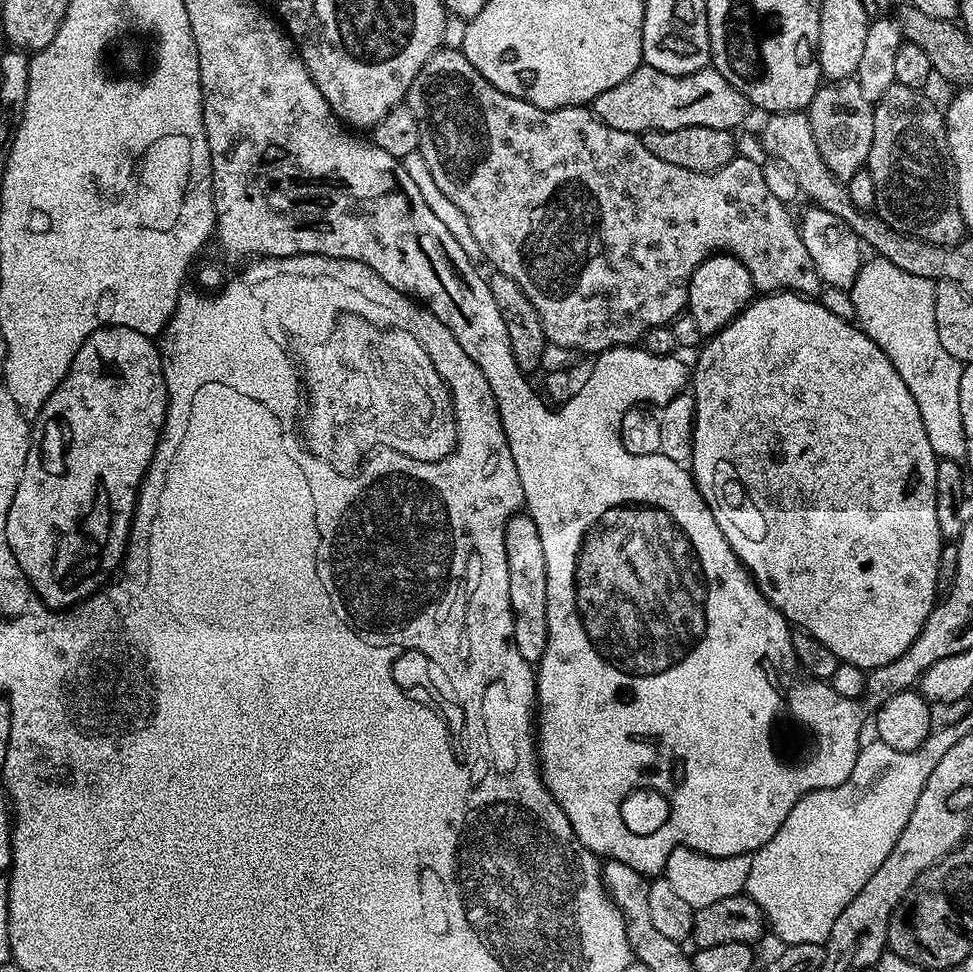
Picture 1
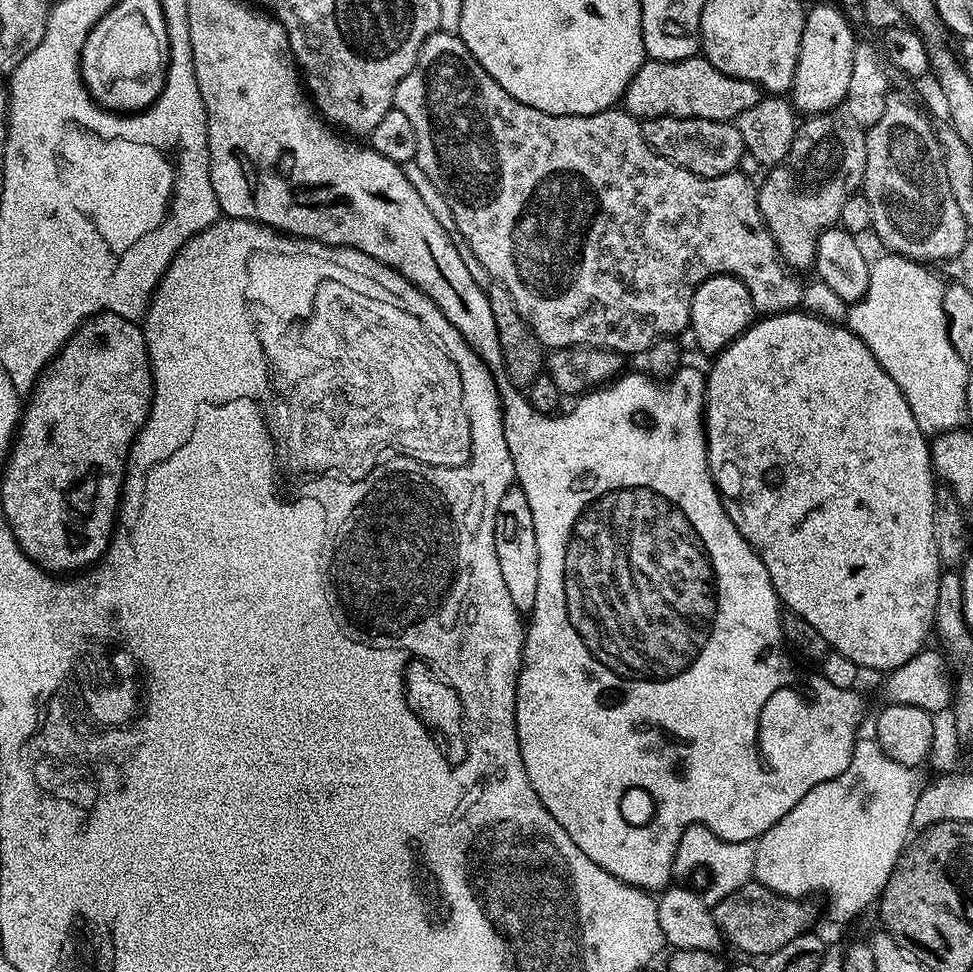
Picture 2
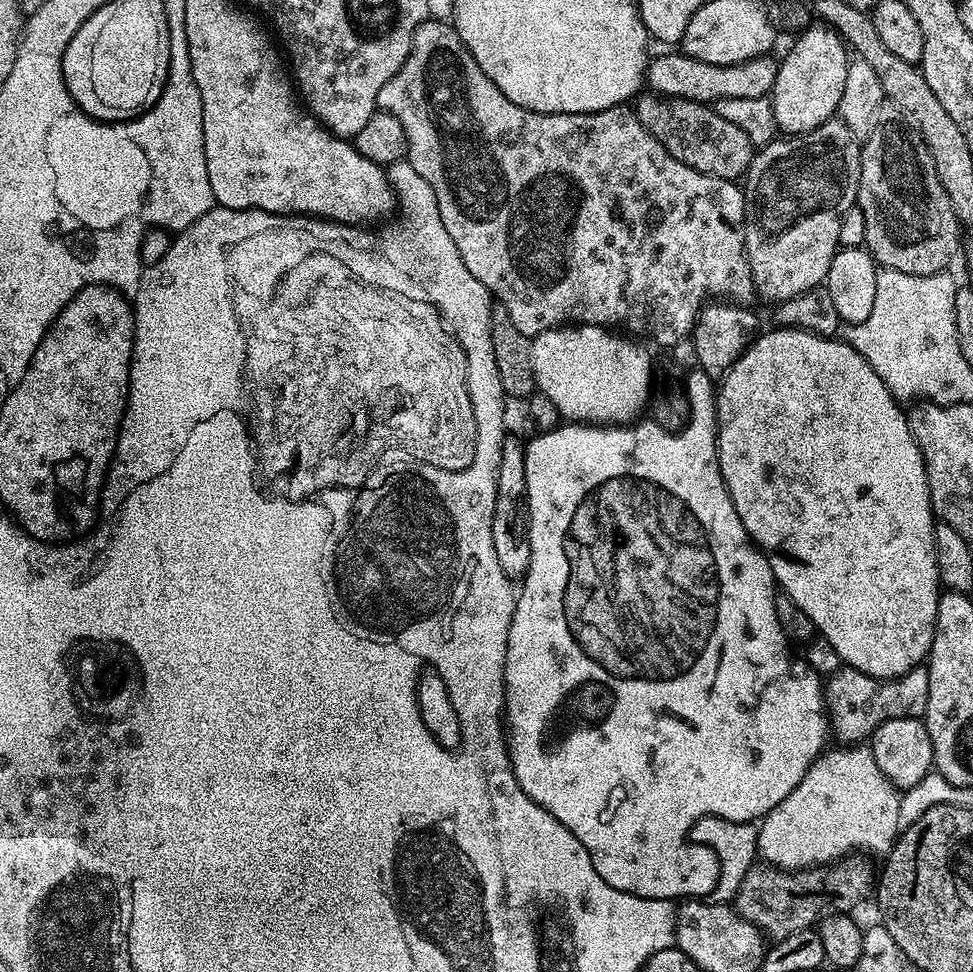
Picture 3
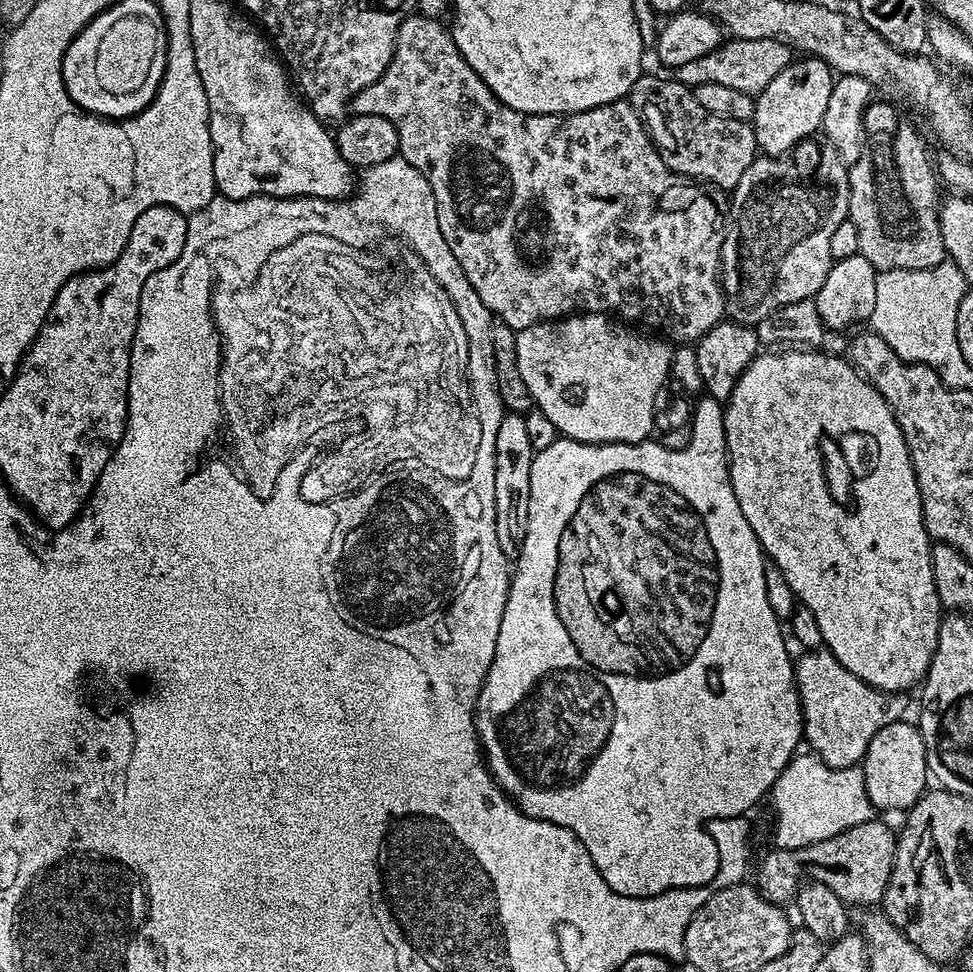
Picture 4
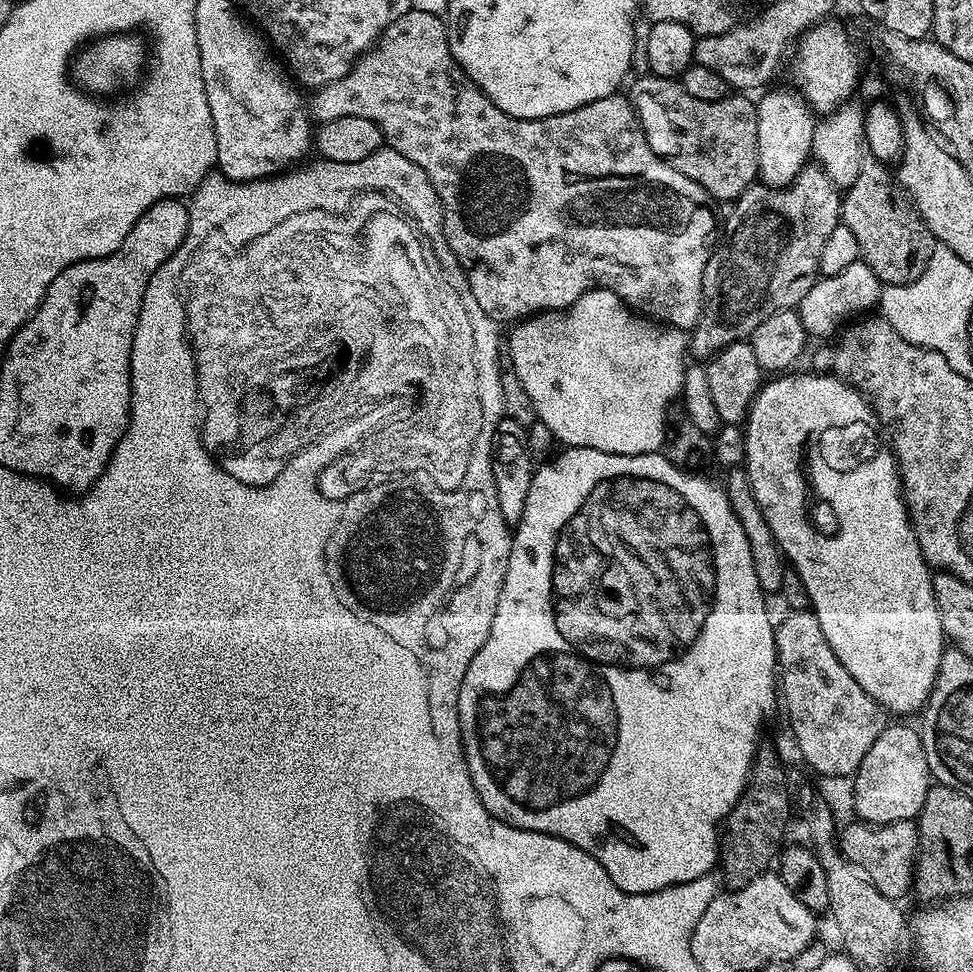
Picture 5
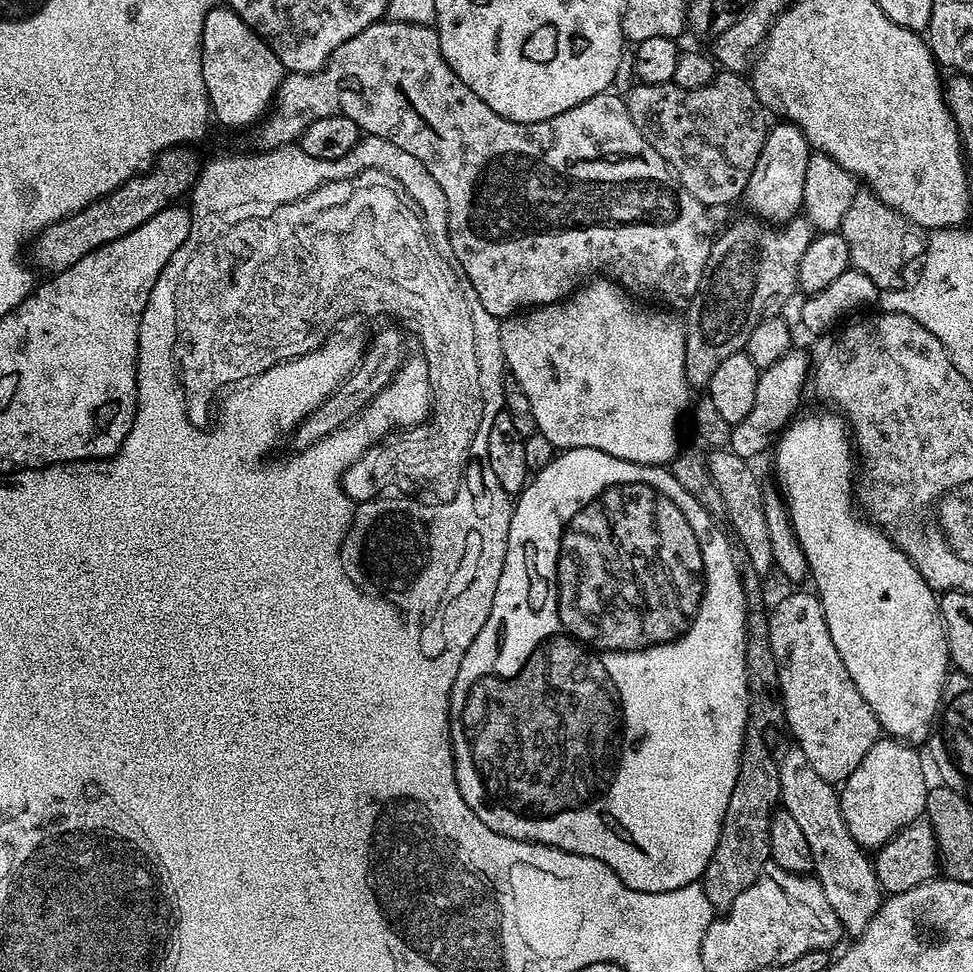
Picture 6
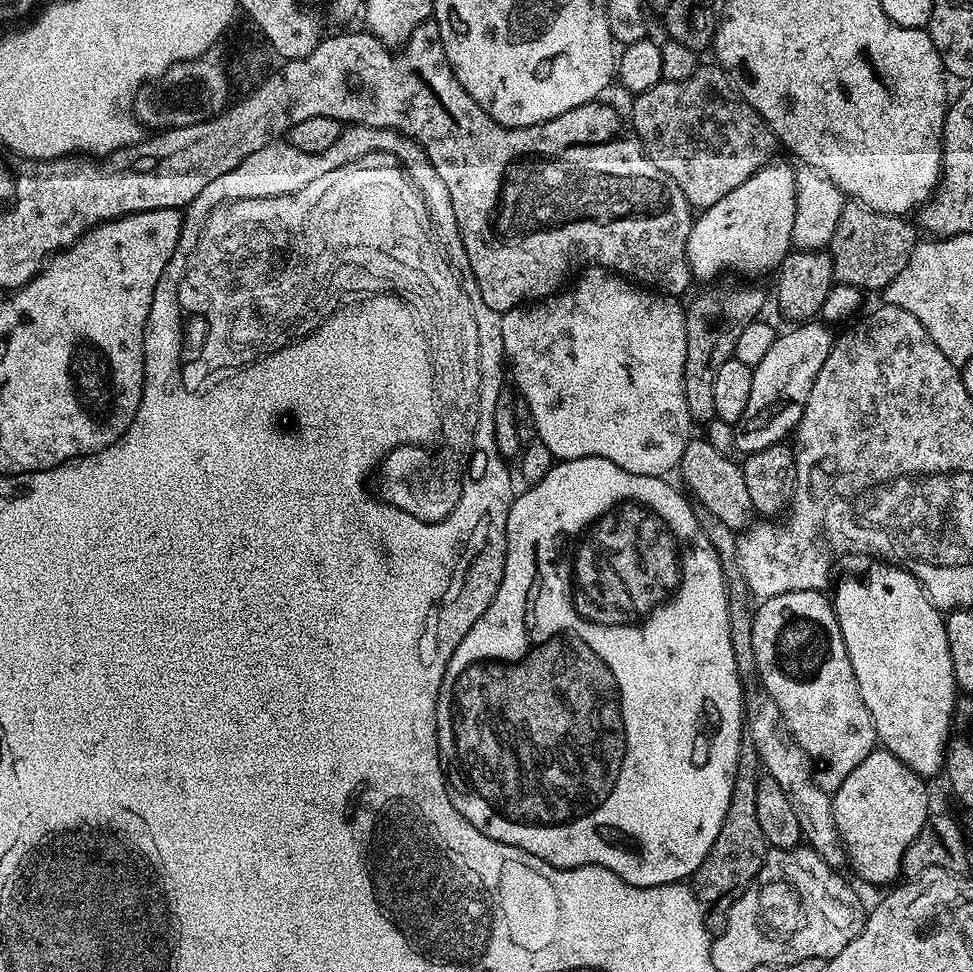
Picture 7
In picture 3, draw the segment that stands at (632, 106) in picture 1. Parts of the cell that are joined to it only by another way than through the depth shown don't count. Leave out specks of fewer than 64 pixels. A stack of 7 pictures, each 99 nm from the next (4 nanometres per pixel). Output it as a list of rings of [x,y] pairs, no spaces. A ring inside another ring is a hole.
[[[676,50],[665,52],[668,52],[665,56],[653,55],[649,59],[646,73],[647,87],[658,96],[673,96],[712,106],[722,98],[762,98],[768,96],[774,86],[778,64],[775,59],[772,61],[771,55],[758,56],[734,66],[710,66]]]

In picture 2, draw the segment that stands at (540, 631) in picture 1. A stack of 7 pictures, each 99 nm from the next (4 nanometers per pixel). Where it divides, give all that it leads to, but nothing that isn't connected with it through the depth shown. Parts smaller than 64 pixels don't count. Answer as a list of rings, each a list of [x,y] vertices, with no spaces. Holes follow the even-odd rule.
[[[519,486],[508,488],[506,494],[502,494],[502,502],[498,502],[498,514],[494,518],[494,554],[498,554],[498,566],[502,569],[502,579],[506,582],[510,602],[520,613],[531,613],[534,598],[538,595],[538,542],[534,534],[534,514],[530,514],[530,502],[526,502],[526,494]]]

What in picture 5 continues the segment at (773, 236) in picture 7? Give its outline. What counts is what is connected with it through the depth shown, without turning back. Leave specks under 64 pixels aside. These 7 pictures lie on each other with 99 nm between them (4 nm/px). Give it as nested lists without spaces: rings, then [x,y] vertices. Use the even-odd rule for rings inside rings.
[[[799,91],[768,92],[756,104],[758,118],[758,176],[774,188],[785,188],[809,163],[818,120]]]

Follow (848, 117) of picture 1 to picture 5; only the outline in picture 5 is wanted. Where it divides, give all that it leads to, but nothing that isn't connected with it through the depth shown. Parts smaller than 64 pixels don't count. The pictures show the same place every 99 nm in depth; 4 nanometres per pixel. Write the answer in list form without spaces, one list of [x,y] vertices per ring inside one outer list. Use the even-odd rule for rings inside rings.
[[[806,166],[799,174],[793,178],[785,188],[774,188],[771,184],[757,182],[752,185],[736,201],[731,205],[732,213],[728,216],[728,221],[722,224],[722,239],[712,249],[712,257],[706,262],[706,270],[702,274],[702,294],[704,295],[704,305],[700,307],[700,317],[696,323],[696,327],[690,332],[690,352],[692,352],[697,361],[707,362],[722,351],[726,346],[730,346],[739,340],[747,341],[752,335],[754,326],[758,326],[758,322],[766,322],[766,318],[770,318],[770,314],[774,314],[783,308],[796,308],[802,302],[802,298],[806,298],[806,290],[810,290],[810,286],[814,286],[814,282],[820,276],[820,255],[822,254],[822,246],[826,246],[826,238],[830,238],[830,233],[834,230],[834,226],[838,226],[842,222],[842,192],[836,187],[834,182],[830,182],[830,178],[824,173],[824,169],[819,166]]]

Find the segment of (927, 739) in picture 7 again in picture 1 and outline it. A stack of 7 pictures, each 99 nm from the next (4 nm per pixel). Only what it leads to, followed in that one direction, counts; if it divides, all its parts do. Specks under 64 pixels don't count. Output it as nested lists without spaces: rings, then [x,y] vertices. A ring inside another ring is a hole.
[[[787,290],[764,294],[753,299],[752,303],[735,316],[721,332],[717,332],[715,336],[707,337],[698,354],[700,357],[696,360],[696,368],[694,364],[690,372],[690,393],[692,392],[693,398],[696,399],[696,421],[692,424],[690,471],[702,498],[708,504],[708,509],[714,514],[726,542],[730,542],[734,554],[751,572],[753,580],[760,587],[760,593],[767,598],[768,603],[774,605],[788,619],[789,625],[807,632],[814,639],[817,639],[822,646],[830,649],[840,662],[853,664],[865,670],[881,668],[894,662],[894,658],[906,654],[908,647],[918,638],[926,618],[938,603],[936,579],[938,578],[938,562],[942,547],[942,537],[938,530],[938,510],[936,509],[936,461],[938,458],[930,446],[930,438],[926,438],[926,426],[922,426],[922,414],[918,414],[918,402],[914,402],[914,394],[910,394],[910,390],[906,390],[906,382],[902,382],[902,378],[898,378],[898,370],[894,370],[890,358],[886,358],[886,354],[882,354],[879,346],[853,321],[843,320],[830,314],[830,310],[826,310],[826,306],[821,304],[819,299],[801,296]]]

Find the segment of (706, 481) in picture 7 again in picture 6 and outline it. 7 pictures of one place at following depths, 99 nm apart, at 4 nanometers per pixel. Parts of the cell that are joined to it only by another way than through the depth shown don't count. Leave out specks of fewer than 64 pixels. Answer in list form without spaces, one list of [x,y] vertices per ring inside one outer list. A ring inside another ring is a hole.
[[[728,448],[715,449],[709,453],[708,457],[711,476],[722,494],[725,517],[728,516],[734,528],[734,530],[732,529],[733,535],[736,534],[735,539],[739,542],[740,547],[746,550],[755,572],[761,578],[767,577],[767,573],[773,571],[775,564],[770,545],[770,534],[767,533],[765,508],[762,506],[764,497],[762,484],[759,484],[755,472],[750,468],[751,463],[736,456]]]

